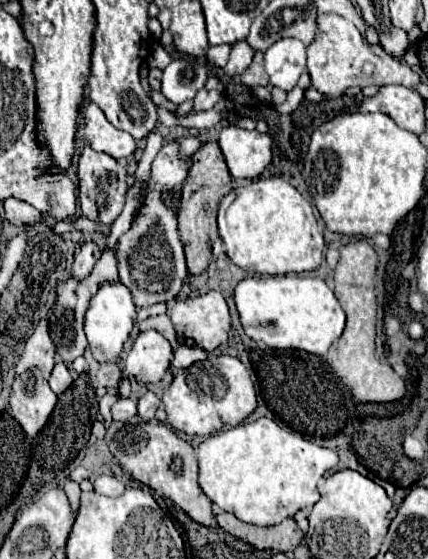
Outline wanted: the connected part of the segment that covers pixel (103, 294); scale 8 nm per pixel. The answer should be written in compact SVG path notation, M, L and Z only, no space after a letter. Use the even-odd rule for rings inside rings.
M122 283L102 285L90 301L90 309L86 313L86 323L84 323L84 331L86 331L88 343L90 343L90 351L98 363L118 361L118 357L124 349L124 343L130 337L134 321L136 321L136 307L132 303L130 291Z

